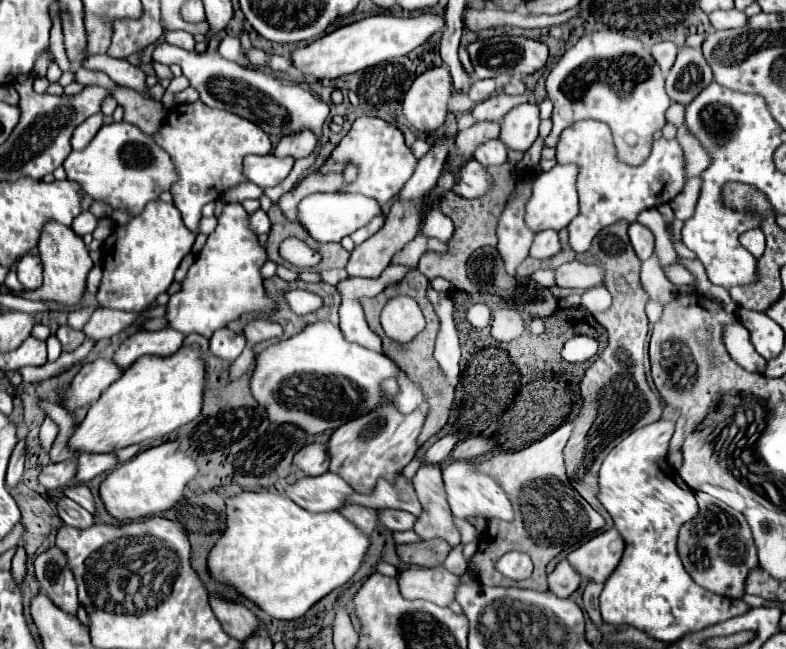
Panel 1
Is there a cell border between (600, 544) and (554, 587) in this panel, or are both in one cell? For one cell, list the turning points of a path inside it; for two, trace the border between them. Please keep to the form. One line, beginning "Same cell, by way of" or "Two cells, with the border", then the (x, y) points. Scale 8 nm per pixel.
Two cells, with the border (567, 558), (567, 561), (569, 561), (569, 563), (579, 572), (579, 575), (582, 575), (582, 578), (584, 580)

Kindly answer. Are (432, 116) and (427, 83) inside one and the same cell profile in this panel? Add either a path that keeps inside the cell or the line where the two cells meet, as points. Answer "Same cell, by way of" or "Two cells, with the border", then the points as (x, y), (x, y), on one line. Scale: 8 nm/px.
Same cell, by way of (432, 100)

